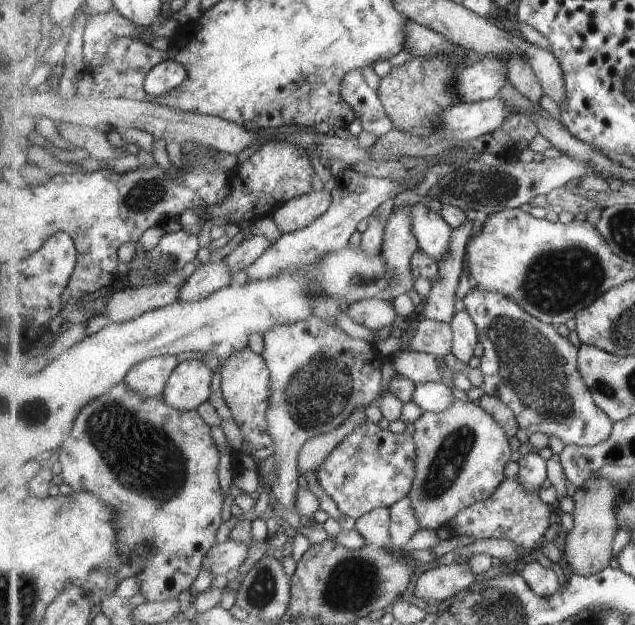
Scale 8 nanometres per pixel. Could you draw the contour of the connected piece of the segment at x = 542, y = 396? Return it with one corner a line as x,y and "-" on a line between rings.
474,289
463,298
463,302
466,307
465,310
469,312
473,321
476,321
480,342
484,347
479,366
480,371
483,373
483,384
481,385
481,388
485,394
503,401
506,406
509,406
515,412
519,427
524,429
527,435
539,431
548,436
557,437
557,439
560,439
565,446
576,445
581,447
596,446
597,444
605,443
611,437
614,429
614,421
597,405
597,403
595,403
594,395
591,393
588,383
578,370
578,348
575,347
567,337
563,337
563,335
557,331
557,326
554,326
553,324
549,325
548,323
537,319
525,308
522,308
518,303
515,303
514,300
508,298
504,293

